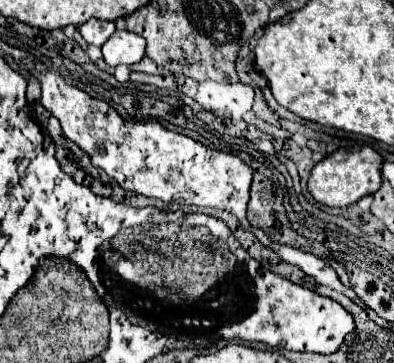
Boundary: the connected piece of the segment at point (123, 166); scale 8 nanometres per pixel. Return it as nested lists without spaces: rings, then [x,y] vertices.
[[[37,62],[33,66],[31,74],[41,82],[43,108],[47,108],[61,122],[65,136],[71,142],[75,142],[83,152],[87,152],[89,158],[93,160],[93,166],[105,170],[123,190],[151,196],[151,198],[159,198],[167,204],[181,202],[183,206],[195,204],[195,206],[227,210],[227,212],[235,214],[239,218],[241,226],[245,230],[253,232],[263,246],[275,250],[281,260],[299,266],[305,274],[313,276],[317,280],[317,284],[329,286],[329,288],[345,294],[357,306],[361,304],[357,294],[341,284],[341,280],[337,278],[337,274],[333,272],[333,268],[327,262],[323,262],[321,258],[317,258],[313,254],[305,254],[297,248],[291,248],[285,244],[275,244],[269,240],[269,236],[263,230],[253,228],[247,222],[245,212],[247,212],[247,202],[249,202],[249,186],[251,186],[251,172],[253,170],[241,158],[219,152],[219,150],[211,150],[193,138],[187,138],[183,134],[163,128],[155,120],[145,122],[145,124],[127,122],[117,114],[117,110],[113,106],[107,102],[97,102],[95,98],[91,98],[87,92],[79,90],[77,86],[67,84],[61,76],[53,74],[41,62]]]

